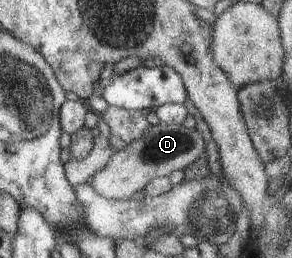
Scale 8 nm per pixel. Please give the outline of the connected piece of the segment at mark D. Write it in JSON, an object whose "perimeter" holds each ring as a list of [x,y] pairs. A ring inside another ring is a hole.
{"perimeter":[[[159,121],[157,125],[150,125],[142,137],[126,144],[121,150],[113,151],[108,158],[107,164],[90,177],[88,183],[98,195],[106,199],[130,199],[133,193],[142,190],[151,179],[166,178],[172,171],[184,169],[202,152],[204,152],[204,141],[197,128],[186,128],[182,124],[163,124]]]}

